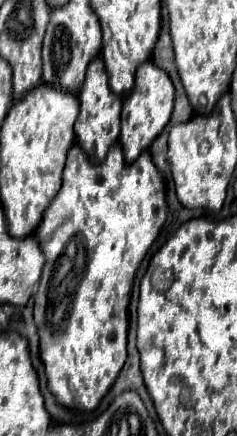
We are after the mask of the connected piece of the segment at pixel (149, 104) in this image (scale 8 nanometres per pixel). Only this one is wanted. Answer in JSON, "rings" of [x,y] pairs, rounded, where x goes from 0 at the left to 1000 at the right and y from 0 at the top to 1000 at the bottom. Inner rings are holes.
{"rings":[[[641,140],[608,144],[574,167],[574,195],[557,213],[523,227],[515,245],[515,305],[506,305],[506,333],[523,342],[532,374],[557,374],[591,360],[599,346],[616,346],[641,323],[684,305],[700,282],[717,278],[734,245],[734,195],[709,181],[700,163],[675,163]]]}

